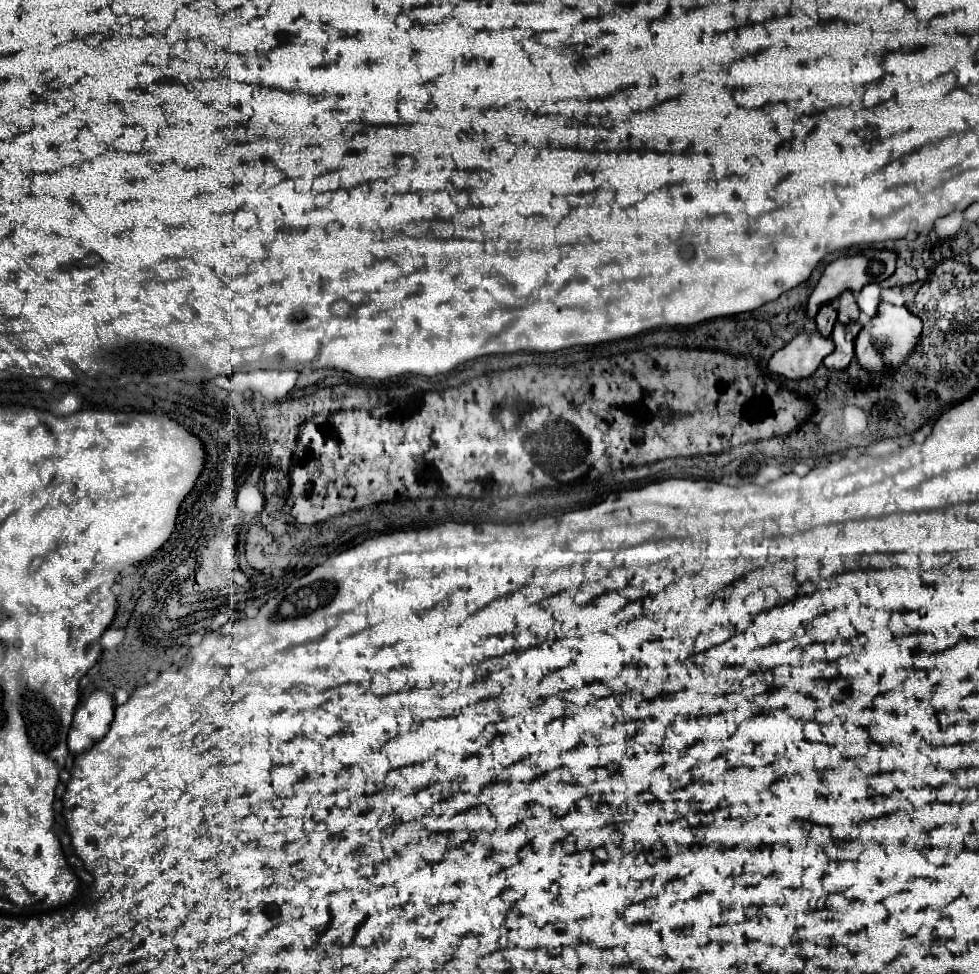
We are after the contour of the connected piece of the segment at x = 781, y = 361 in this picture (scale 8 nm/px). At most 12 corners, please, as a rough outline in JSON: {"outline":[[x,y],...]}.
{"outline":[[799,333],[769,359],[787,379],[815,373],[833,351],[821,333]]}

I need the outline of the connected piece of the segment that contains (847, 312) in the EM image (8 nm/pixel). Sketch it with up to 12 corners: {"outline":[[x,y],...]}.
{"outline":[[851,291],[839,297],[839,321],[857,321],[859,307]]}

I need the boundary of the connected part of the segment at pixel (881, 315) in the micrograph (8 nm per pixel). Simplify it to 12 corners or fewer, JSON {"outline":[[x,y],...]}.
{"outline":[[881,301],[855,339],[869,371],[893,369],[917,345],[921,321]]}

